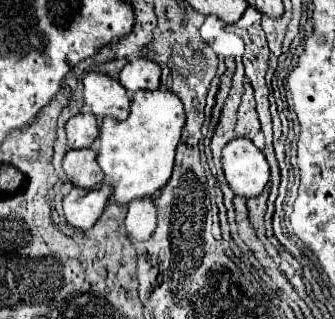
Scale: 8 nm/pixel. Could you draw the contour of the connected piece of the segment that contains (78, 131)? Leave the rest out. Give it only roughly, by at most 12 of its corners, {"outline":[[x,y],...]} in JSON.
{"outline":[[93,114],[69,118],[67,146],[81,150],[95,142],[99,126]]}

